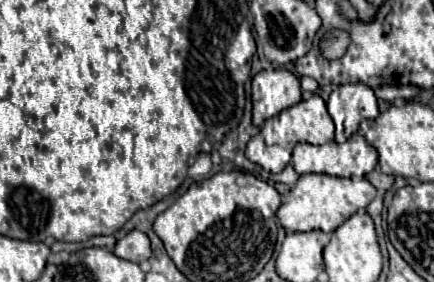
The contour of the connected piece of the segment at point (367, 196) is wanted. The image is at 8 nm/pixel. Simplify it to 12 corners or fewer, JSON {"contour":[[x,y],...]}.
{"contour":[[300,175],[276,211],[288,231],[326,233],[364,209],[364,179]]}

